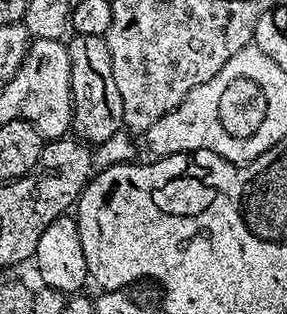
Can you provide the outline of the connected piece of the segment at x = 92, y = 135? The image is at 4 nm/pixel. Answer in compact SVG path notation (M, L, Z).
M75 34L67 42L72 72L72 129L75 136L93 146L102 144L110 135L124 129L122 95L114 84L114 71L110 63L110 47L104 37Z

